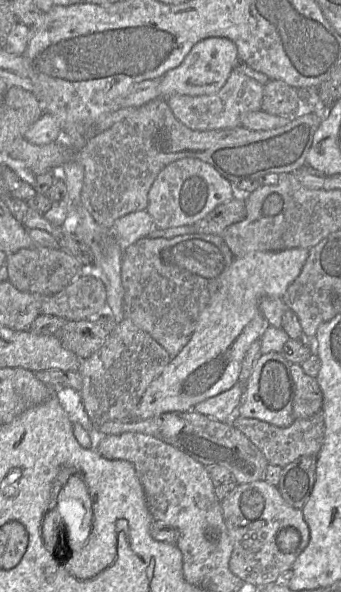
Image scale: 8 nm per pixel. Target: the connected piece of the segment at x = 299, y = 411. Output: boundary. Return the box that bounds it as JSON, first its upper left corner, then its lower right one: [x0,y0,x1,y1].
[291,363,323,419]

